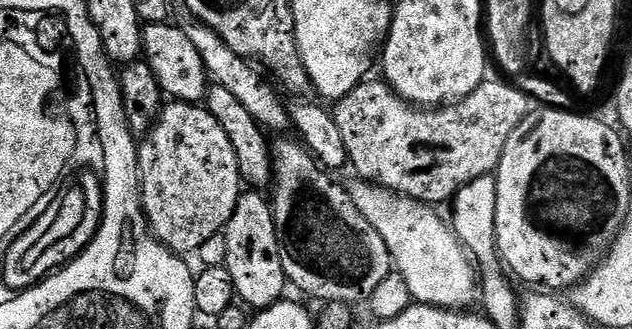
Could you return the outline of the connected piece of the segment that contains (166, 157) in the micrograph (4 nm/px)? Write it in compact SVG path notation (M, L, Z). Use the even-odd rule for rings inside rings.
M178 100L164 105L147 137L139 142L139 187L147 225L152 234L174 254L194 255L205 240L226 230L227 221L233 216L241 193L239 165L233 144L229 144L229 136L225 136L225 128L221 128L206 105Z

